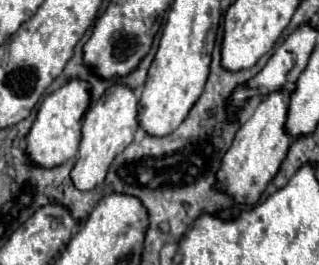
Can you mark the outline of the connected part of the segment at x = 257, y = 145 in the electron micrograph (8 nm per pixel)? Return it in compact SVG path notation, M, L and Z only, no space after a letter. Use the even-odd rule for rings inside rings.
M280 89L268 93L260 105L254 109L250 119L242 123L242 127L236 133L236 139L228 153L222 159L222 169L218 171L218 187L226 189L238 203L254 205L262 191L266 189L268 181L276 175L280 169L288 149L290 149L290 135L286 131L286 117L290 107L290 89Z

